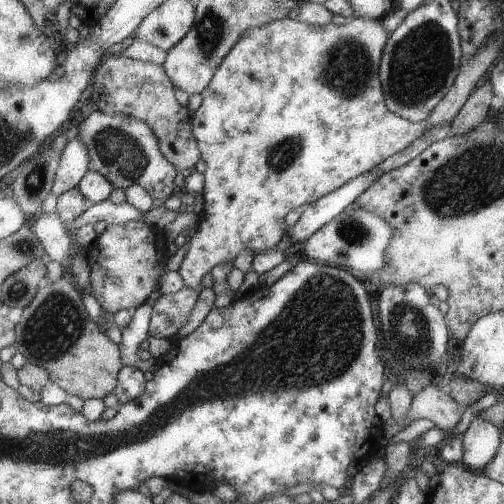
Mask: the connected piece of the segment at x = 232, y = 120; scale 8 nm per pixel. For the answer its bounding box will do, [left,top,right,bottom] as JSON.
[176,17,429,294]

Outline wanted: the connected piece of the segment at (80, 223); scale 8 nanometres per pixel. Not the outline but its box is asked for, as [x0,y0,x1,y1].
[65,200,143,229]

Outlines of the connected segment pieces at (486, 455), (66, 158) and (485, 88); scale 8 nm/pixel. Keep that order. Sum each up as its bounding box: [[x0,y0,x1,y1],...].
[[459,411,499,472],[51,134,91,198],[449,80,496,135]]

